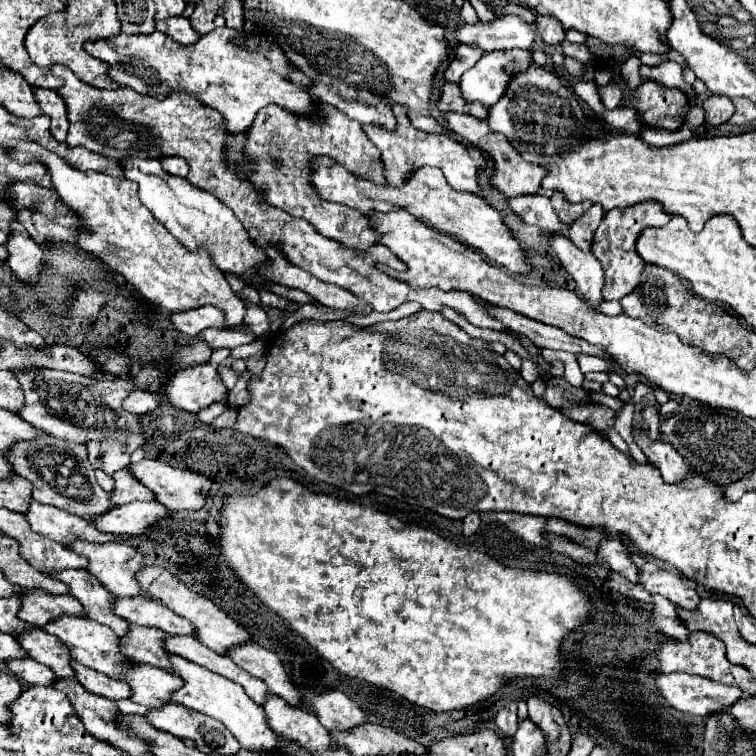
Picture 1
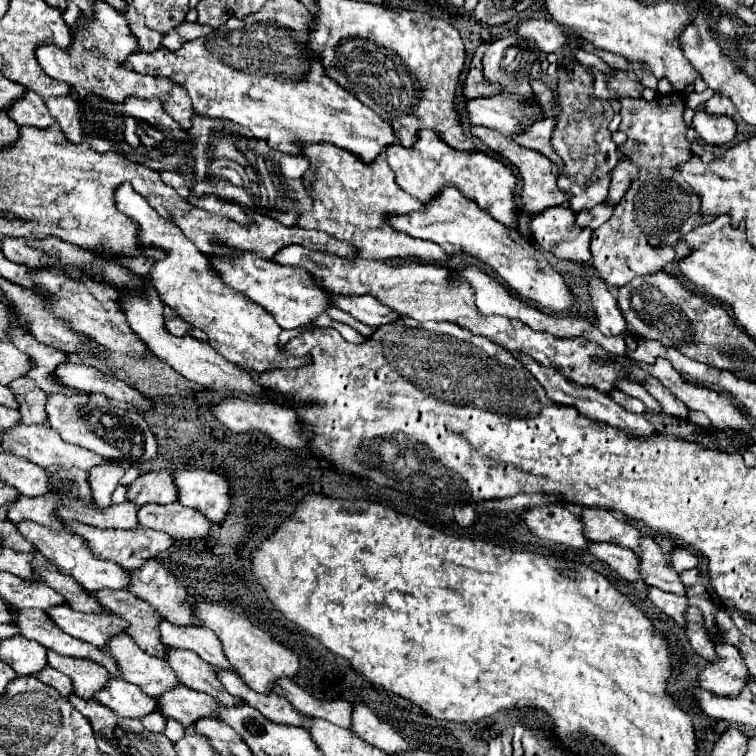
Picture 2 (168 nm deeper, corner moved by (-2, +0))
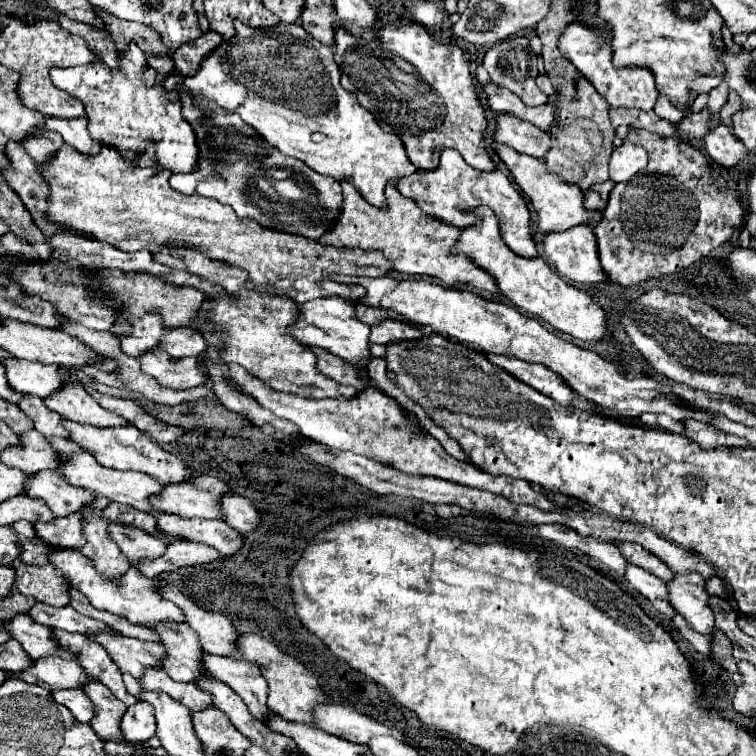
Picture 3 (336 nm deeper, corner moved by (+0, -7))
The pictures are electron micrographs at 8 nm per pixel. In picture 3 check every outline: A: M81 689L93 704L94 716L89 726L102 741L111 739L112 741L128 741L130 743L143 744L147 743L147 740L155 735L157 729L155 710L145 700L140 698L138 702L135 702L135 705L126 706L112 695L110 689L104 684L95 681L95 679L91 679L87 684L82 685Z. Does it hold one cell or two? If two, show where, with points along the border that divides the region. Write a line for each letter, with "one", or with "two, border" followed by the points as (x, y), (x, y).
A: two, border (127, 706), (119, 719), (119, 730), (125, 740)

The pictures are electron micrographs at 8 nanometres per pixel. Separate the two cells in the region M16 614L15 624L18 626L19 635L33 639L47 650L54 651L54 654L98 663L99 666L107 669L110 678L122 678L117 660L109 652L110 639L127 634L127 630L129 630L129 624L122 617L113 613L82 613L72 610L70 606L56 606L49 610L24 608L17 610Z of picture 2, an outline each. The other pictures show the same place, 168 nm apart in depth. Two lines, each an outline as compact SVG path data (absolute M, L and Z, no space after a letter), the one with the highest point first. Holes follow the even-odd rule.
M56 606L47 610L58 627L77 639L83 639L98 650L109 650L109 641L127 634L129 624L113 613L89 614L74 611L70 606Z
M24 608L16 611L19 635L33 639L63 657L87 659L107 669L110 678L122 678L121 668L109 650L101 651L83 639L68 635L48 616L47 610Z

